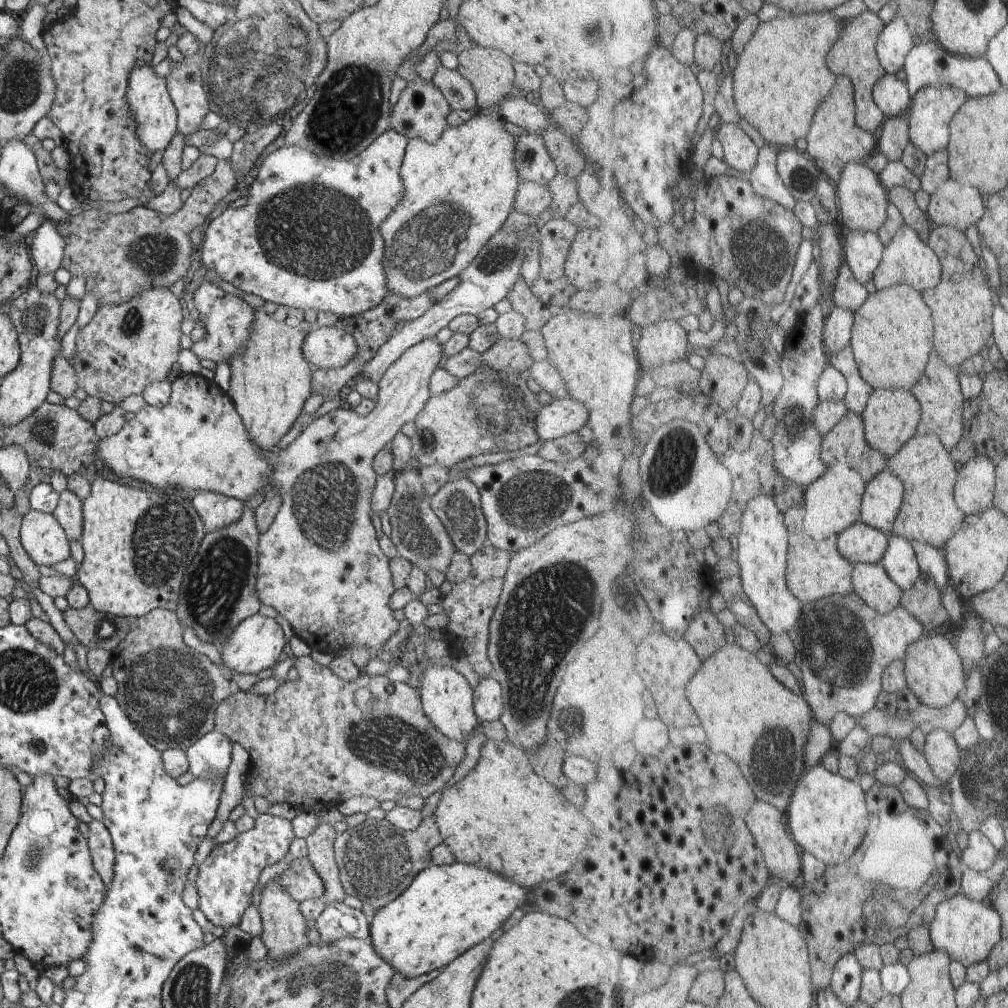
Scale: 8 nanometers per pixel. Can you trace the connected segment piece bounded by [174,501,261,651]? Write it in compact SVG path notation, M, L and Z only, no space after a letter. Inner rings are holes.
M244 501L242 517L233 524L208 531L204 536L192 566L186 570L180 592L178 592L177 608L174 610L177 620L185 630L192 628L196 636L206 644L214 644L221 651L222 646L230 639L236 628L249 617L256 615L261 607L257 594L257 573L259 568L259 539L261 533L255 520L255 511L248 508Z

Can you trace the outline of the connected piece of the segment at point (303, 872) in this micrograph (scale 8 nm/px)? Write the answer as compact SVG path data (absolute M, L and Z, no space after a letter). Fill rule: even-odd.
M307 858L294 859L293 864L276 878L298 903L321 898L325 887L314 866Z

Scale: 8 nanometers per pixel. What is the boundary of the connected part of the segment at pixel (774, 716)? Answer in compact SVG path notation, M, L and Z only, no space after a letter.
M737 642L728 644L704 662L700 674L690 682L688 694L709 735L710 748L716 753L730 754L759 791L760 799L770 801L782 811L788 812L798 786L810 772L807 745L816 720L814 708L810 706L806 696L788 688L776 677L771 665L764 664L754 652Z

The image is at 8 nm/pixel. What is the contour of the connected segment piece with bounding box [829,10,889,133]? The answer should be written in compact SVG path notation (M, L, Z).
M868 10L847 22L843 38L834 46L829 55L829 66L835 71L835 74L847 75L853 79L857 89L859 126L872 133L875 133L884 122L886 123L886 118L889 118L875 100L875 87L889 74L879 56L879 41L886 28L886 22L882 20L882 16Z

